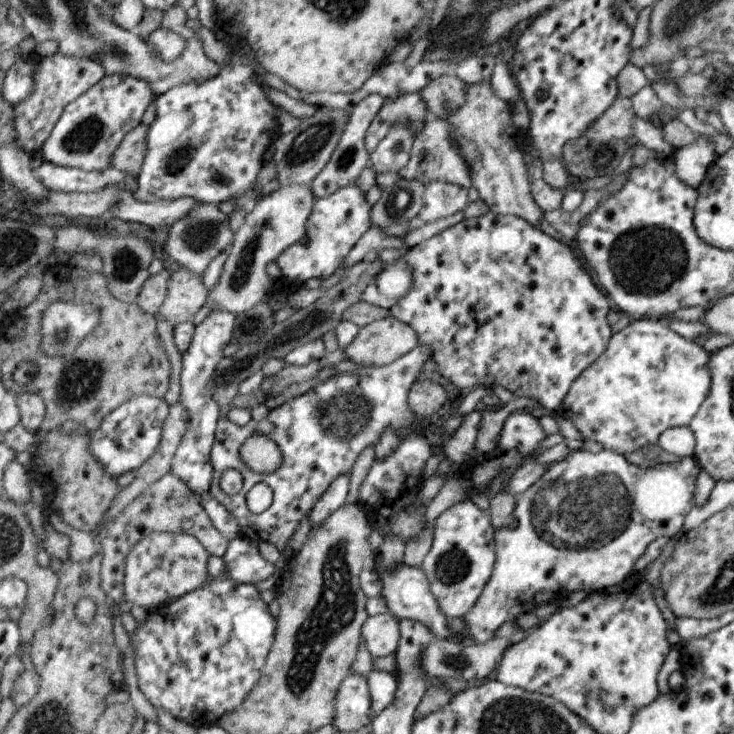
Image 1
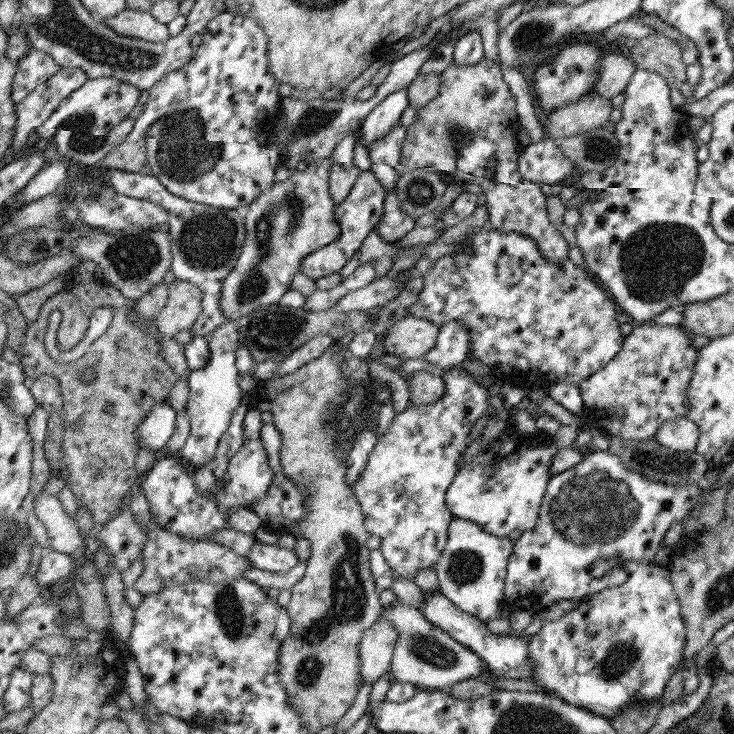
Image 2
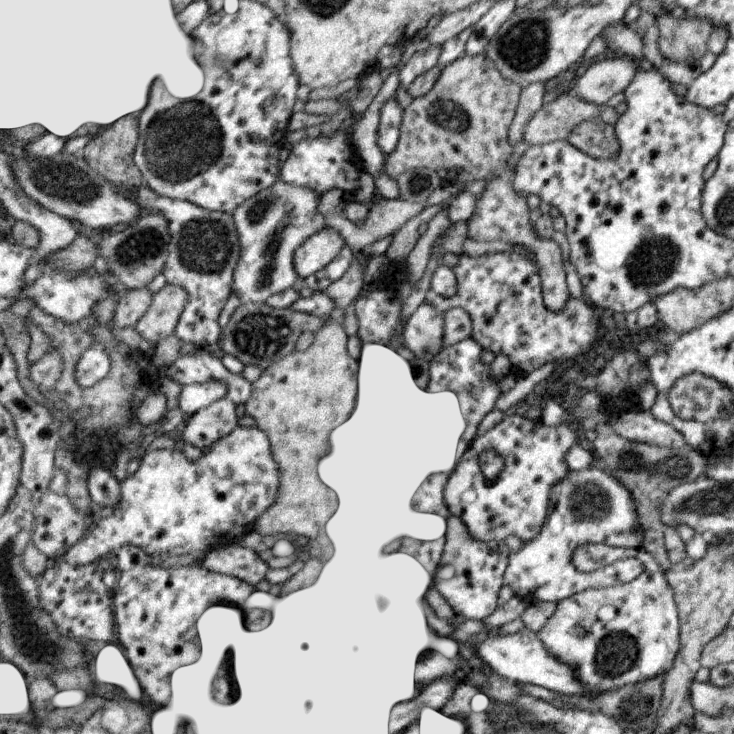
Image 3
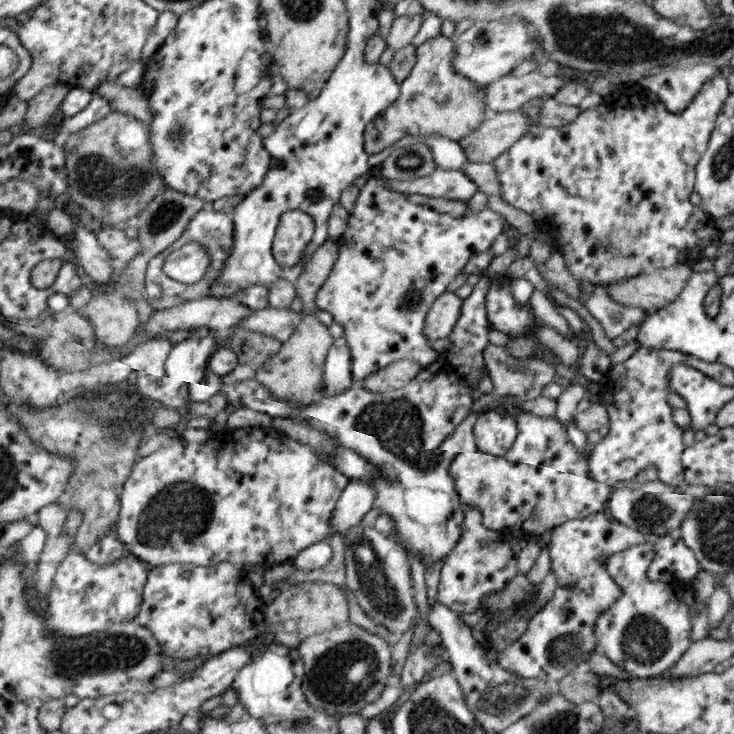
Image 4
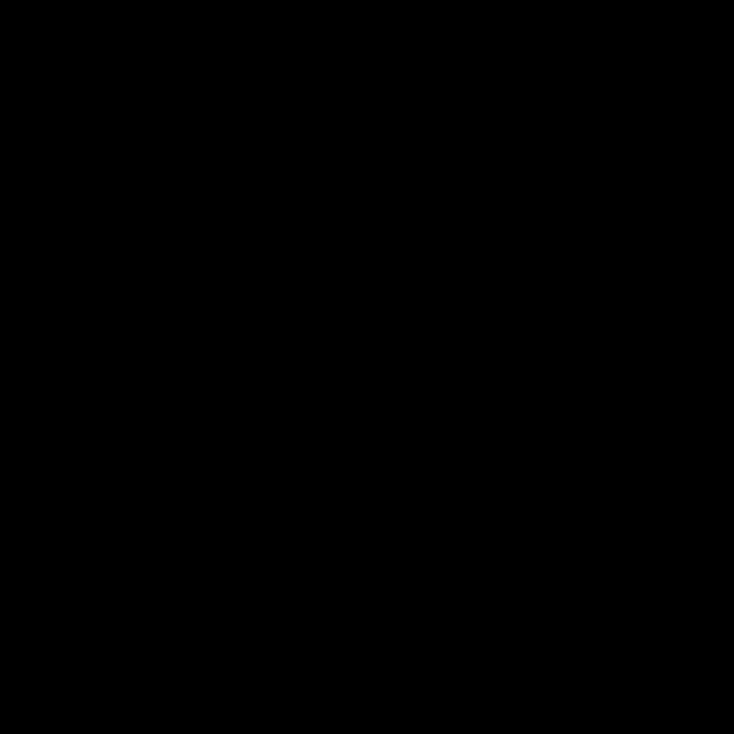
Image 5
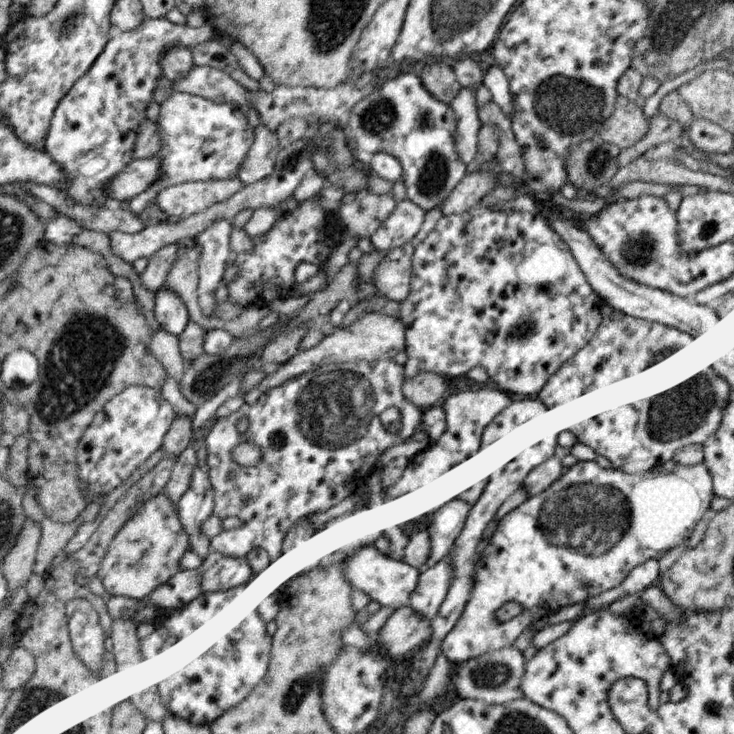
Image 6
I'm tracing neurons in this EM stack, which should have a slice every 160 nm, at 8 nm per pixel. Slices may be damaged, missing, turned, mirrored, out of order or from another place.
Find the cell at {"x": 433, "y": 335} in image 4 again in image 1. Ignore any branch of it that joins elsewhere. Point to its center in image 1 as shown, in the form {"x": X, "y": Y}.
{"x": 387, "y": 341}

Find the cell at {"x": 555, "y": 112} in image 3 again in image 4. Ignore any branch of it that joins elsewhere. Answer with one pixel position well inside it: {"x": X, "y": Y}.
{"x": 499, "y": 131}

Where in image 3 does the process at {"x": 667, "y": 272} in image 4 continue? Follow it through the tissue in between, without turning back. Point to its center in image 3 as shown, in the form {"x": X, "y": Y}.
{"x": 683, "y": 310}

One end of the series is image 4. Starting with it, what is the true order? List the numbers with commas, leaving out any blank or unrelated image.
4, 3, 2, 1, 6

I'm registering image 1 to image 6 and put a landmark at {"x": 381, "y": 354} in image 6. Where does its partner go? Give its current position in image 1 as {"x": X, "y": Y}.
{"x": 385, "y": 360}

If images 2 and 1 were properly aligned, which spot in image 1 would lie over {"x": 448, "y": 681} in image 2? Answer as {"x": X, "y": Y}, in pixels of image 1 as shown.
{"x": 438, "y": 680}

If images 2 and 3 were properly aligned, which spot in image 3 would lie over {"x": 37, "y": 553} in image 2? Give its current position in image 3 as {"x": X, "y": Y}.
{"x": 27, "y": 552}

